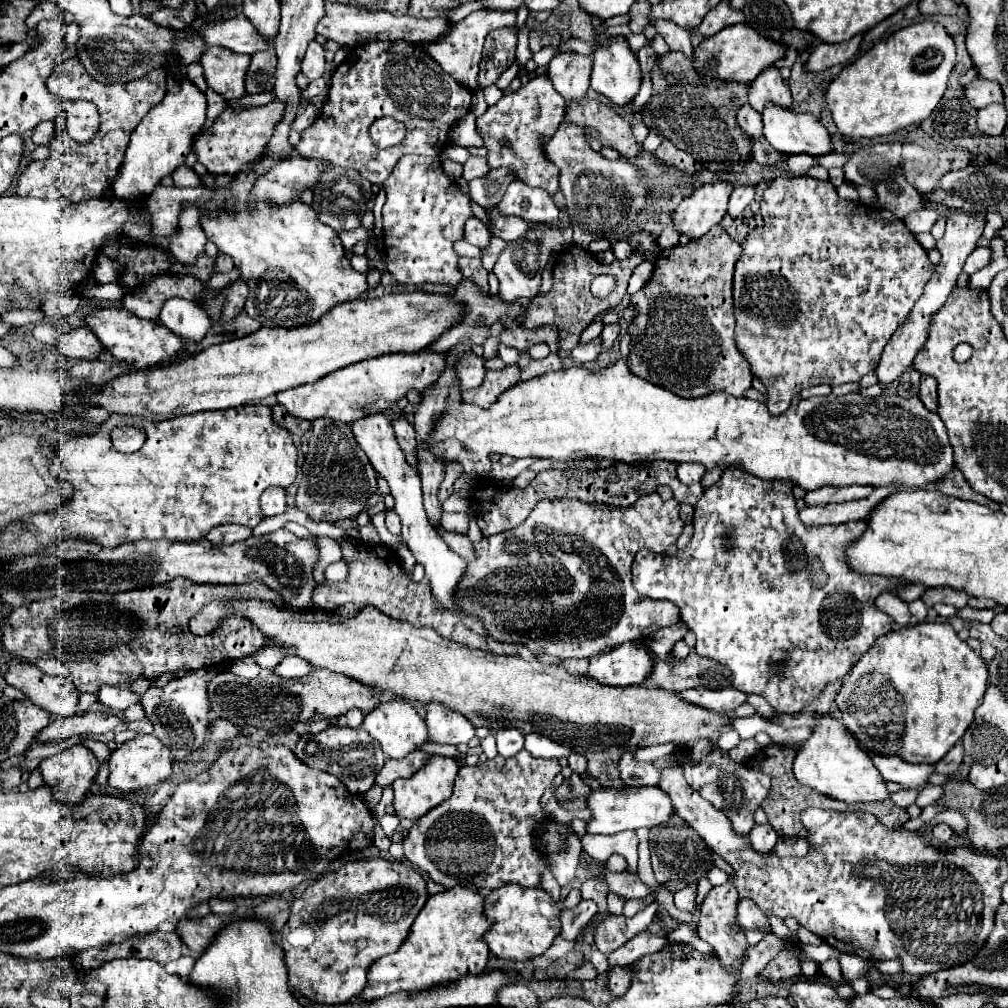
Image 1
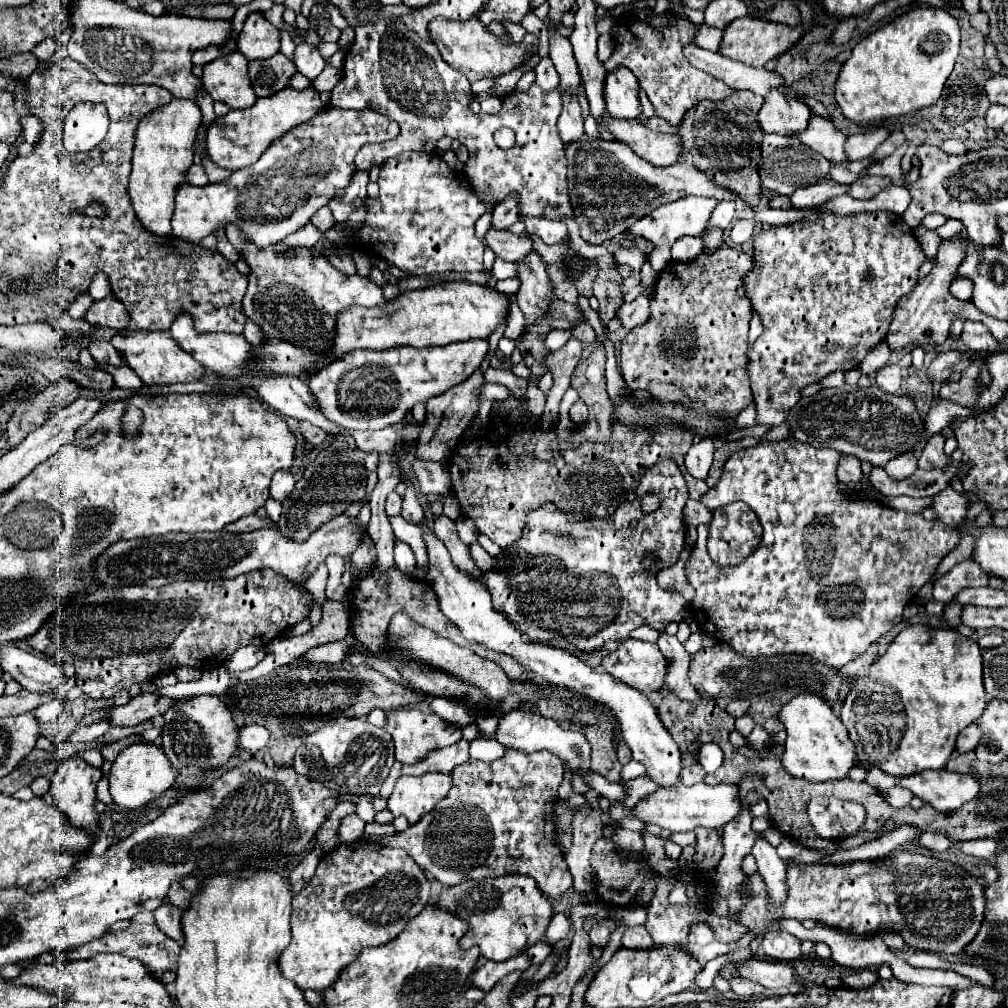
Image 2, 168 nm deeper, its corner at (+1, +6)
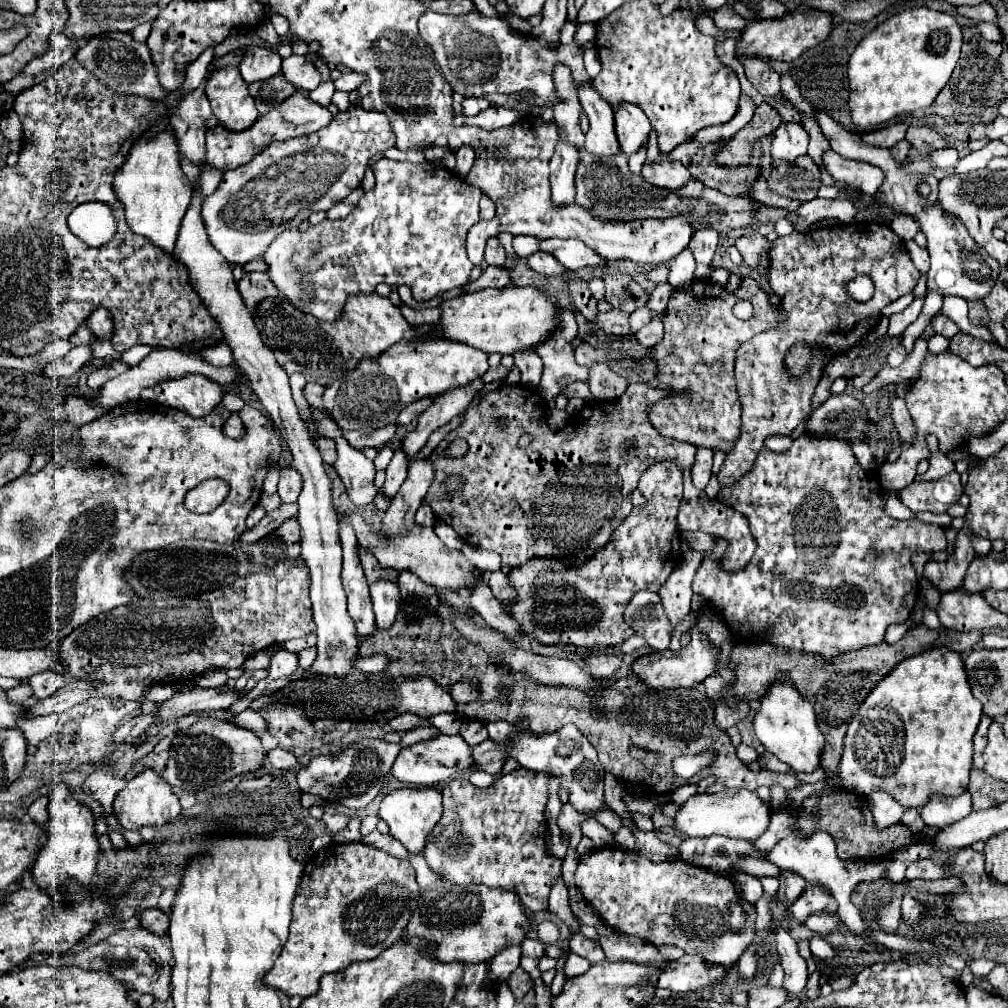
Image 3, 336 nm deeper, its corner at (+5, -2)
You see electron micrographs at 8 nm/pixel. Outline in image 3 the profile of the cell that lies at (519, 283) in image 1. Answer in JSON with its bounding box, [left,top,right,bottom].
[534,311,588,399]

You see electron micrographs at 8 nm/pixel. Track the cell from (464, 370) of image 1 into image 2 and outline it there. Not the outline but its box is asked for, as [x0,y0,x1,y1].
[308,339,488,431]

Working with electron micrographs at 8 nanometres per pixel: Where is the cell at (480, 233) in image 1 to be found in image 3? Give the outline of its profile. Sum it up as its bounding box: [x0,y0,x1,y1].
[528,251,568,275]

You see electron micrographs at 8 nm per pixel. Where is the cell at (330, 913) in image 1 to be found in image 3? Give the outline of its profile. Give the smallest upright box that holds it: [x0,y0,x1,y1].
[264,843,420,999]

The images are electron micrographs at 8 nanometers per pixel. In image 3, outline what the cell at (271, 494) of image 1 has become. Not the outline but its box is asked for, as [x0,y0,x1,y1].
[278,469,302,503]

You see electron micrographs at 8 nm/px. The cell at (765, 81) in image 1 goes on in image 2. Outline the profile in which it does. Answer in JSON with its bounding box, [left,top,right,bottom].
[758,89,810,135]

